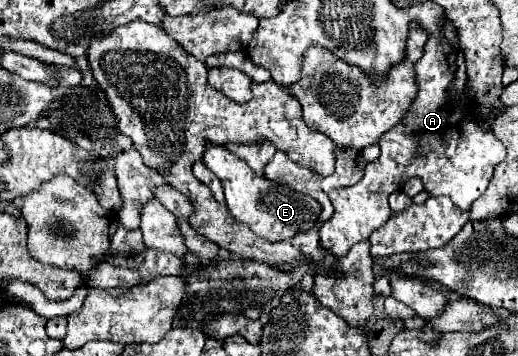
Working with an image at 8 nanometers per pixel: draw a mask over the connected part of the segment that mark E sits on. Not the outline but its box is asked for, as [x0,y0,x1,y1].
[204,144,322,242]

